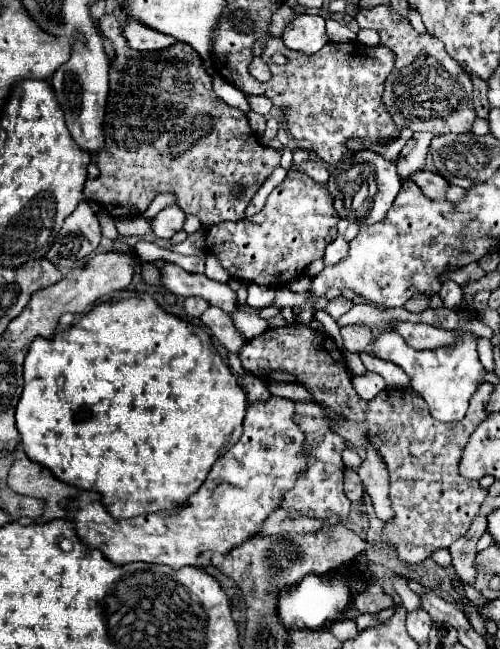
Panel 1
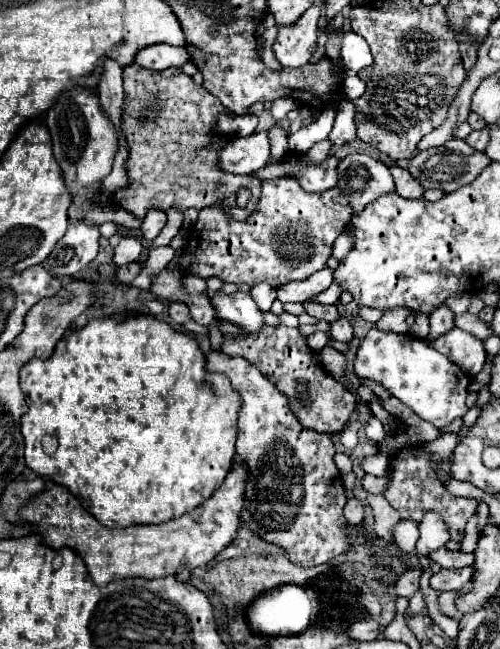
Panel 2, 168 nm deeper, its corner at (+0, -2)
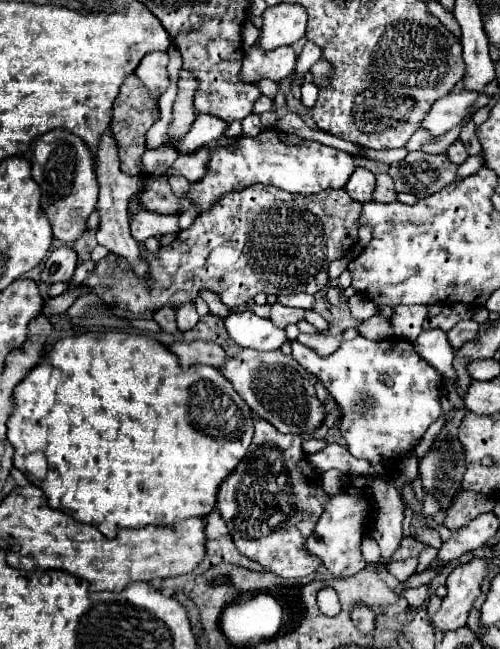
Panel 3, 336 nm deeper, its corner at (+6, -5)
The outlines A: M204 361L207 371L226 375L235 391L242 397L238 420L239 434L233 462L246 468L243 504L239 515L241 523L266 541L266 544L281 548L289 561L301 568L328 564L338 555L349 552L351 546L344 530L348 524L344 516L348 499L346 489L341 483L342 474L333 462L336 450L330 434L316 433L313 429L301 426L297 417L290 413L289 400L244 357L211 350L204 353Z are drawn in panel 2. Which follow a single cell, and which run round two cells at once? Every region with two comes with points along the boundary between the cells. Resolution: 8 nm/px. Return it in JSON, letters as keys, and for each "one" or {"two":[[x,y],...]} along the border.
{"A":"one"}

